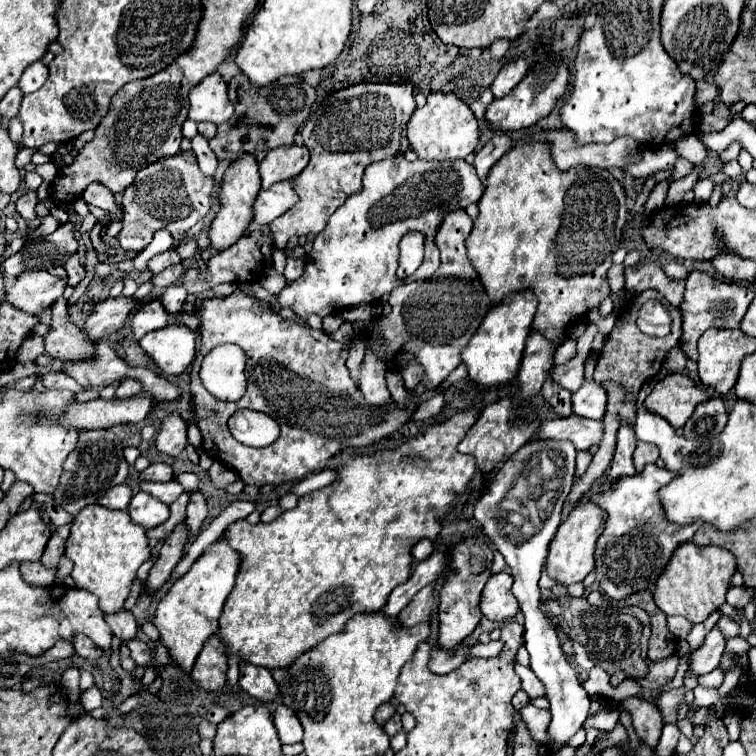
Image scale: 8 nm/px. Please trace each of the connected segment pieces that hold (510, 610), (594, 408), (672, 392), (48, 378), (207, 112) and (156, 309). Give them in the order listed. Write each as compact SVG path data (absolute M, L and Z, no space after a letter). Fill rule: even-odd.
M508 571L496 573L488 579L482 591L480 611L490 621L508 621L520 611L518 601L512 595L512 575Z
M584 381L584 385L572 393L572 411L578 417L602 419L606 411L606 391L594 381Z
M672 373L656 383L644 407L666 419L672 427L682 427L694 413L694 407L708 399L710 395L706 389L696 387L688 375Z
M46 373L42 377L42 381L44 381L44 387L46 389L70 389L74 393L84 391L84 387L80 387L80 383L76 383L74 379L70 379L64 373Z
M216 71L202 79L190 93L190 113L188 117L196 123L210 121L210 123L224 123L232 117L234 105L228 99L228 83Z
M152 299L140 305L136 313L130 317L130 325L132 325L132 333L136 341L142 339L146 333L164 327L166 323L168 323L168 311L162 307L158 299Z

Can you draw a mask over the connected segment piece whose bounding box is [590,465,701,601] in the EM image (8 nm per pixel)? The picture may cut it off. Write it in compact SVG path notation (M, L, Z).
M646 465L644 471L616 479L606 491L592 493L590 501L608 511L608 519L602 535L596 543L596 581L602 593L612 601L622 601L640 591L656 589L658 577L664 573L670 557L680 543L693 538L701 522L692 525L674 525L664 519L664 511L658 503L656 491L670 483L674 475L668 469Z

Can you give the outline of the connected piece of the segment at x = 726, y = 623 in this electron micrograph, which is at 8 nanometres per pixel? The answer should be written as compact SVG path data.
M722 615L722 617L720 617L716 627L718 627L726 637L736 637L740 630L740 625L732 621L730 617L726 617L726 615Z

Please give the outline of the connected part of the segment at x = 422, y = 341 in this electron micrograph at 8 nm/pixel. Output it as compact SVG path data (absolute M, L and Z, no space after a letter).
M464 209L450 211L444 217L434 237L442 259L440 269L430 277L430 281L396 287L388 299L392 307L390 315L378 319L378 337L370 337L368 341L368 347L390 369L404 369L408 363L420 363L424 369L420 385L424 385L426 391L436 389L460 365L460 351L478 331L490 307L490 299L478 283L478 275L466 257L464 241L470 231L472 219Z

